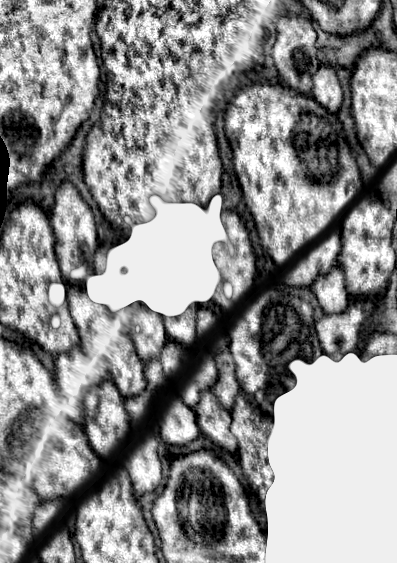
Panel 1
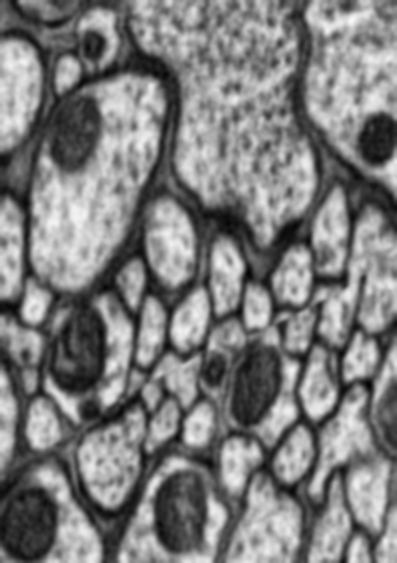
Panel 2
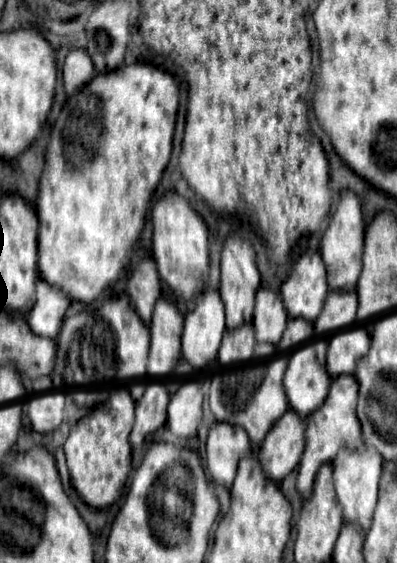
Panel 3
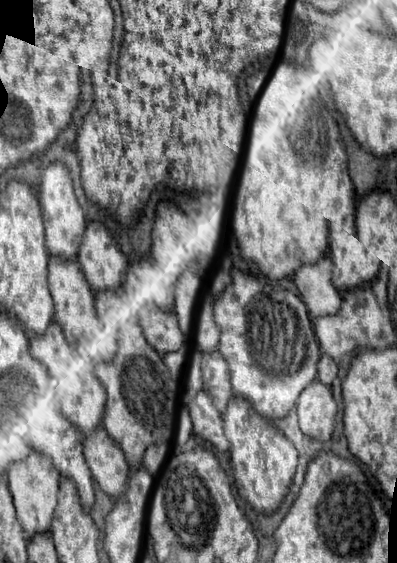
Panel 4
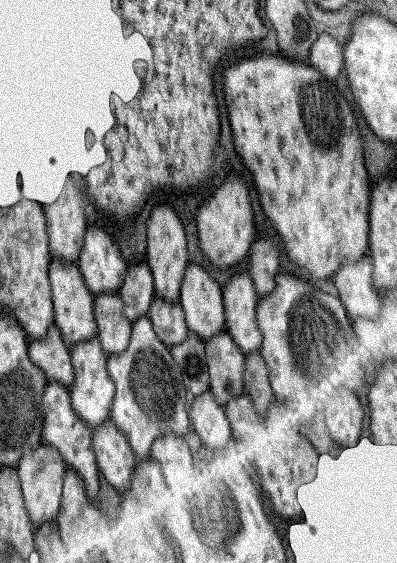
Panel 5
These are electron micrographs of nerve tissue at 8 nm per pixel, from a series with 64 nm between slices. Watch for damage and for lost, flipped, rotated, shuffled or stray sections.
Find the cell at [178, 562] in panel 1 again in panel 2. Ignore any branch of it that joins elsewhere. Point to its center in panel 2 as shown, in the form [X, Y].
[174, 534]

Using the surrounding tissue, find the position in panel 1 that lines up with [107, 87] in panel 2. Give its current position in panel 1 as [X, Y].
[287, 99]

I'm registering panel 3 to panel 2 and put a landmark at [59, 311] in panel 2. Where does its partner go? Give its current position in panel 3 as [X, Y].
[72, 321]

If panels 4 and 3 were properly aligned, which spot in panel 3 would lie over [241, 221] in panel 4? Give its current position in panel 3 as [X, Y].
[118, 240]

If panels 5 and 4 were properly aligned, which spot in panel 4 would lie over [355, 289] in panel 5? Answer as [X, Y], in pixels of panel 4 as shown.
[316, 286]

